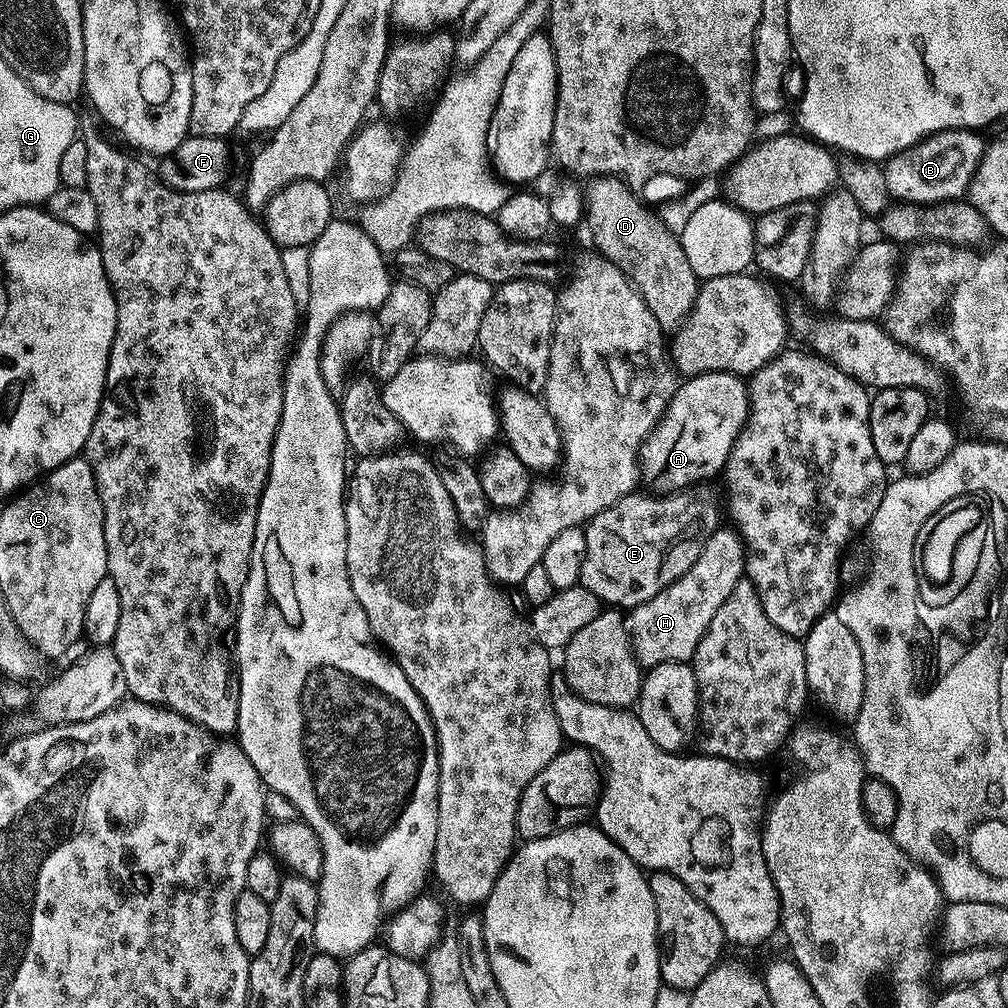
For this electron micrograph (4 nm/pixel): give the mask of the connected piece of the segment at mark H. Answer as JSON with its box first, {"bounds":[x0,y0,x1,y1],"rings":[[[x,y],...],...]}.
{"bounds":[627,529,745,669],"rings":[[[721,529],[713,532],[705,542],[700,557],[686,570],[686,574],[682,574],[682,578],[678,578],[673,584],[666,586],[658,594],[654,594],[654,598],[650,598],[650,602],[642,602],[627,613],[628,639],[632,642],[632,651],[635,653],[637,661],[645,669],[653,668],[655,664],[662,662],[691,661],[698,642],[706,634],[714,614],[718,614],[718,606],[722,606],[722,602],[726,602],[726,598],[730,598],[734,586],[745,575],[744,554],[742,541],[735,531]]]}

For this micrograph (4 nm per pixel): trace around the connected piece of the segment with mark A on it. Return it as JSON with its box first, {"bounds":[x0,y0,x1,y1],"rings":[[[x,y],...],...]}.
{"bounds":[638,372,748,494],"rings":[[[734,372],[689,376],[677,387],[660,421],[640,447],[638,472],[656,494],[691,489],[711,476],[719,477],[730,450],[748,420],[748,386]]]}

